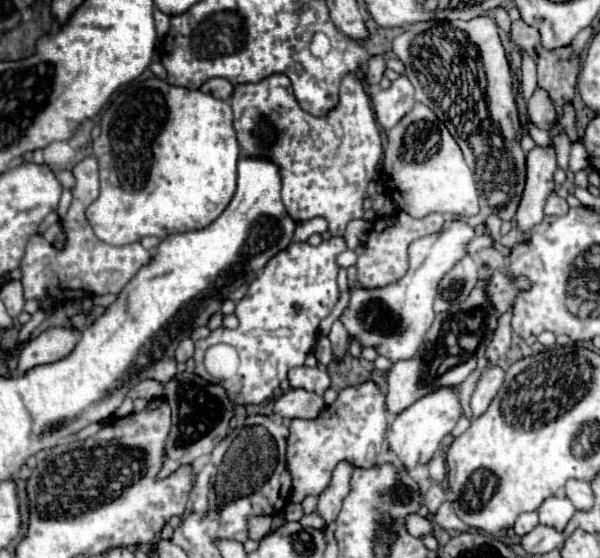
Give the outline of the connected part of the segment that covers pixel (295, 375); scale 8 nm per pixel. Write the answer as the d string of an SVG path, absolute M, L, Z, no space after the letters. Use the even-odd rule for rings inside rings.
M295 367L289 371L289 381L291 387L301 387L317 395L323 395L323 391L329 387L329 375L325 371L319 371L317 367Z

